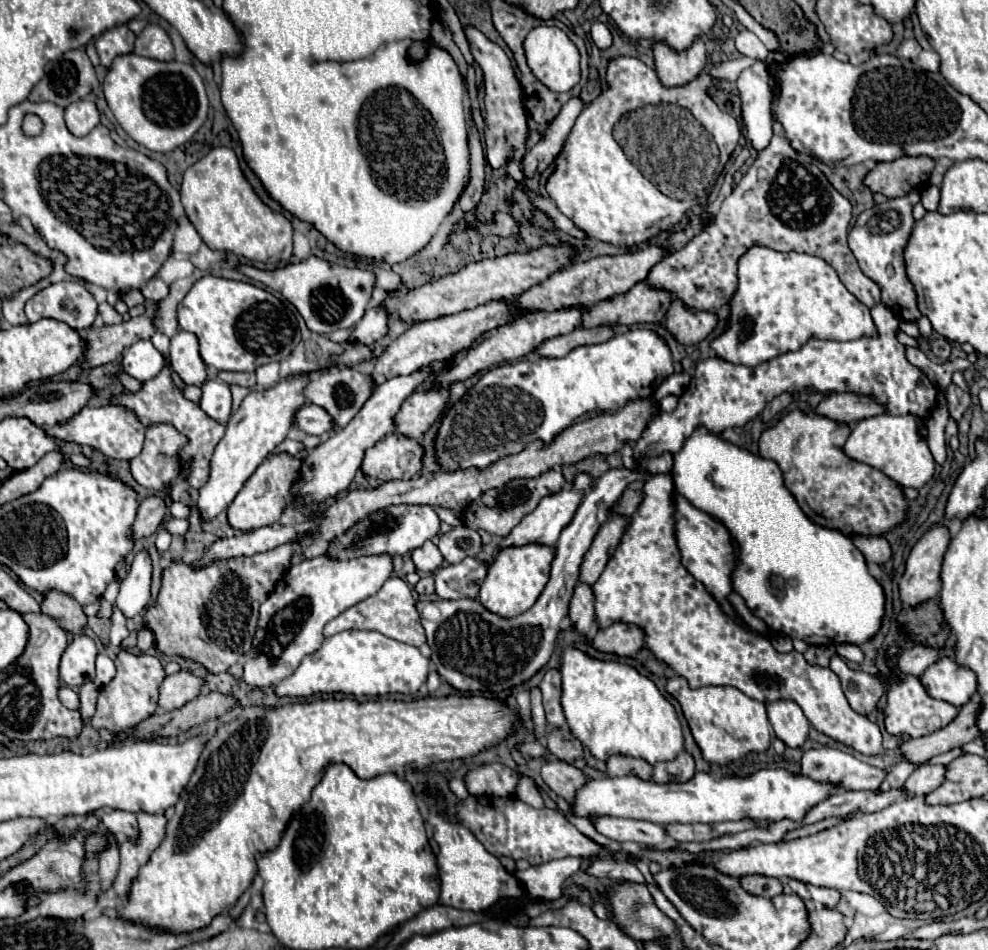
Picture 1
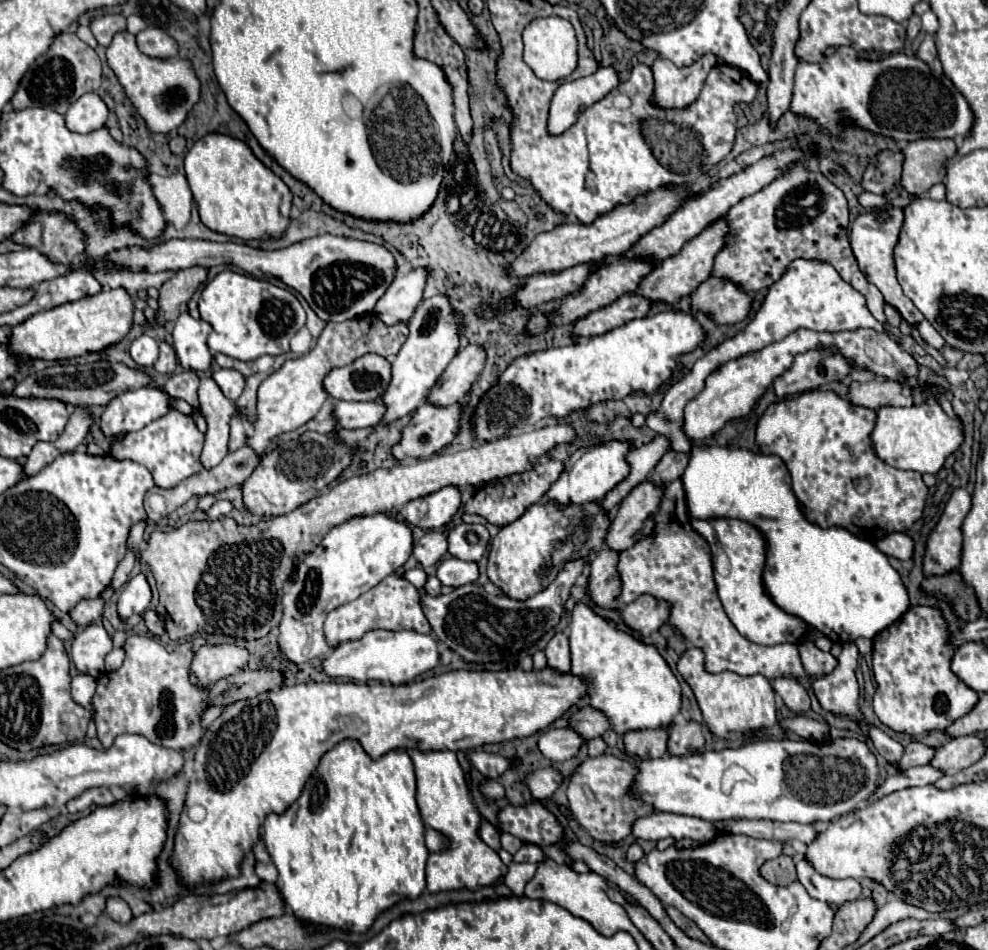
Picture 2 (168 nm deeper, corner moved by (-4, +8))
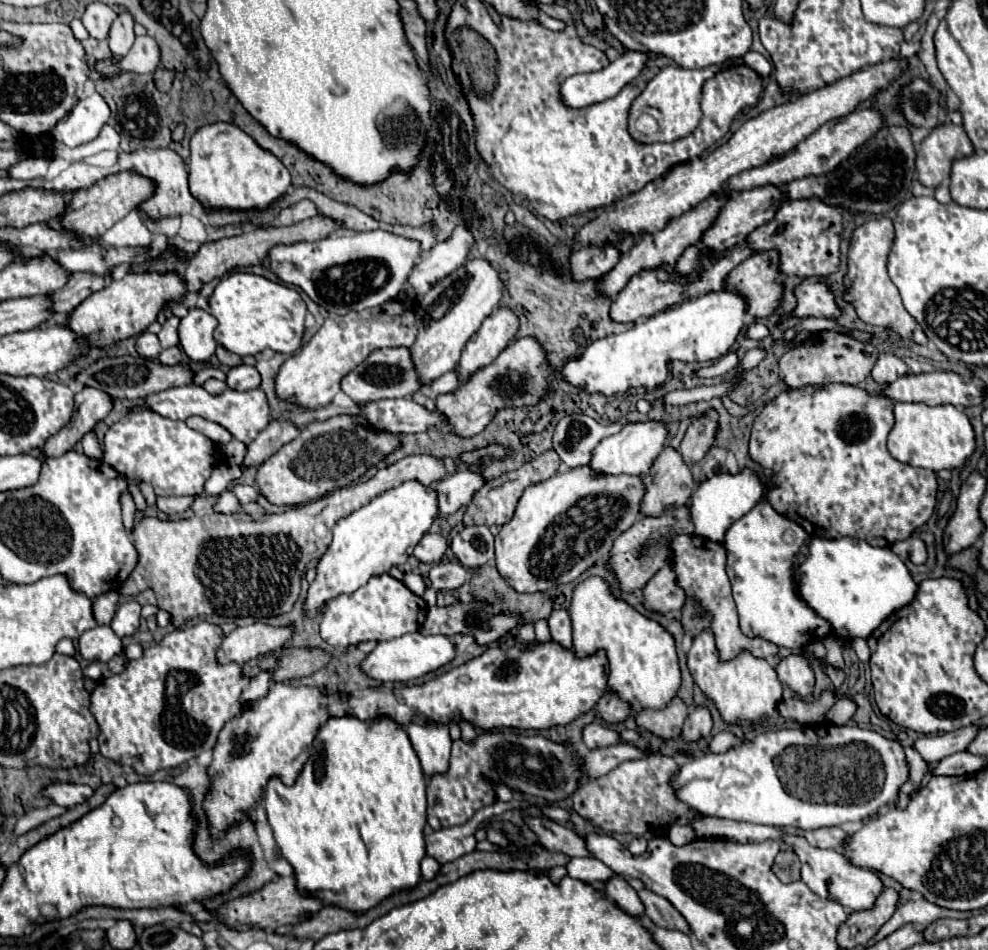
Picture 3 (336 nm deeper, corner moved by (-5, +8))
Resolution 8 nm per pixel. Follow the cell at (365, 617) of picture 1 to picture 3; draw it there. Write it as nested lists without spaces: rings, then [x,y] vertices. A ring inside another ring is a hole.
[[[383,573],[367,581],[351,595],[337,595],[327,601],[321,621],[321,637],[331,647],[347,647],[363,641],[387,641],[405,633],[419,631],[427,613],[427,603],[409,591],[399,579]]]

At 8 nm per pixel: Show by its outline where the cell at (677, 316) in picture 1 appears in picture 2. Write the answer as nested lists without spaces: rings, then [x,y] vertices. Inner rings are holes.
[[[710,277],[692,291],[690,305],[718,325],[732,325],[746,319],[750,297],[734,283]]]

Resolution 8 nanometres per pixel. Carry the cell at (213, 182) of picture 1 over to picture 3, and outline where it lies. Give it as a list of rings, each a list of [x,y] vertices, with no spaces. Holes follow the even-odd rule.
[[[211,123],[191,137],[189,187],[191,193],[211,209],[263,209],[279,199],[291,185],[283,163],[263,151],[243,129],[233,123]]]

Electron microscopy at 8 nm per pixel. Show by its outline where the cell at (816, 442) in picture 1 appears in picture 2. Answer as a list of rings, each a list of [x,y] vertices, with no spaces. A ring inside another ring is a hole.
[[[808,391],[798,397],[786,397],[772,403],[760,417],[756,427],[756,443],[762,453],[778,455],[792,477],[792,489],[808,521],[820,527],[844,527],[852,535],[878,541],[894,531],[906,531],[920,519],[928,487],[916,471],[902,471],[886,465],[874,455],[870,431],[874,427],[876,411],[852,405],[832,391]]]

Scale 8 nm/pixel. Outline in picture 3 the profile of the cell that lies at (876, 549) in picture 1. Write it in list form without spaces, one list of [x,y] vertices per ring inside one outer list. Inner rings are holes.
[[[909,537],[905,541],[893,543],[891,545],[891,551],[895,555],[899,555],[903,561],[909,559],[915,565],[921,565],[921,563],[927,561],[927,547],[925,547],[925,543],[919,537]]]

